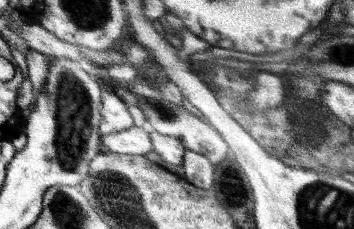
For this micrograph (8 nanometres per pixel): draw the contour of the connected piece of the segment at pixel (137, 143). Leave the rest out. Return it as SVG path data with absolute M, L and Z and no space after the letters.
M143 127L128 129L101 137L101 144L112 153L144 156L153 150L149 132Z

